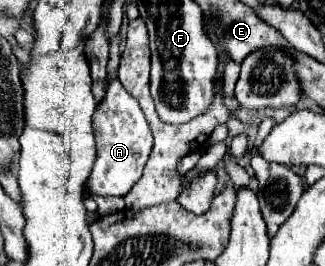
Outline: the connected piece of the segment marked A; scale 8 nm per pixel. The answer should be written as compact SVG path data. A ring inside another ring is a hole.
M114 72L108 80L106 98L98 104L94 112L94 136L96 136L96 162L88 180L88 192L100 196L126 196L130 188L140 180L144 164L152 150L150 126L144 118L144 112L138 106Z

